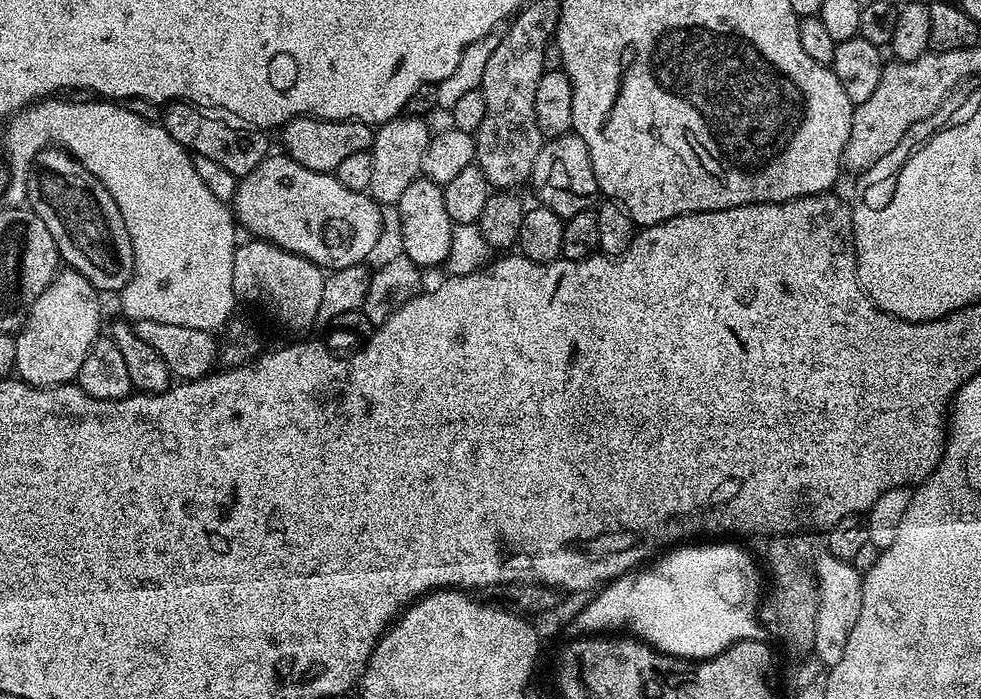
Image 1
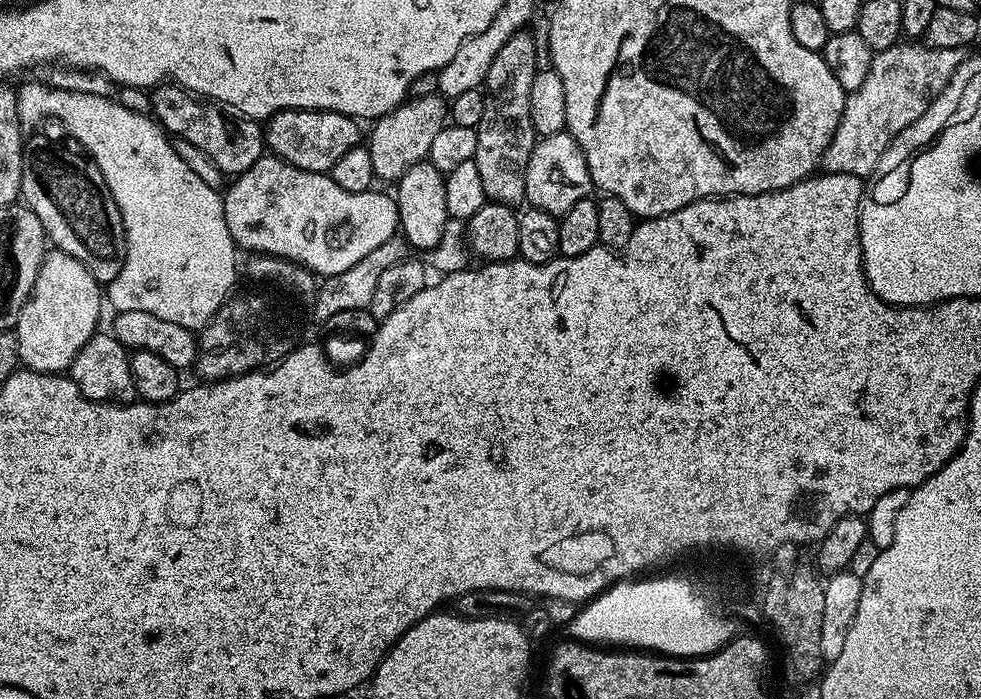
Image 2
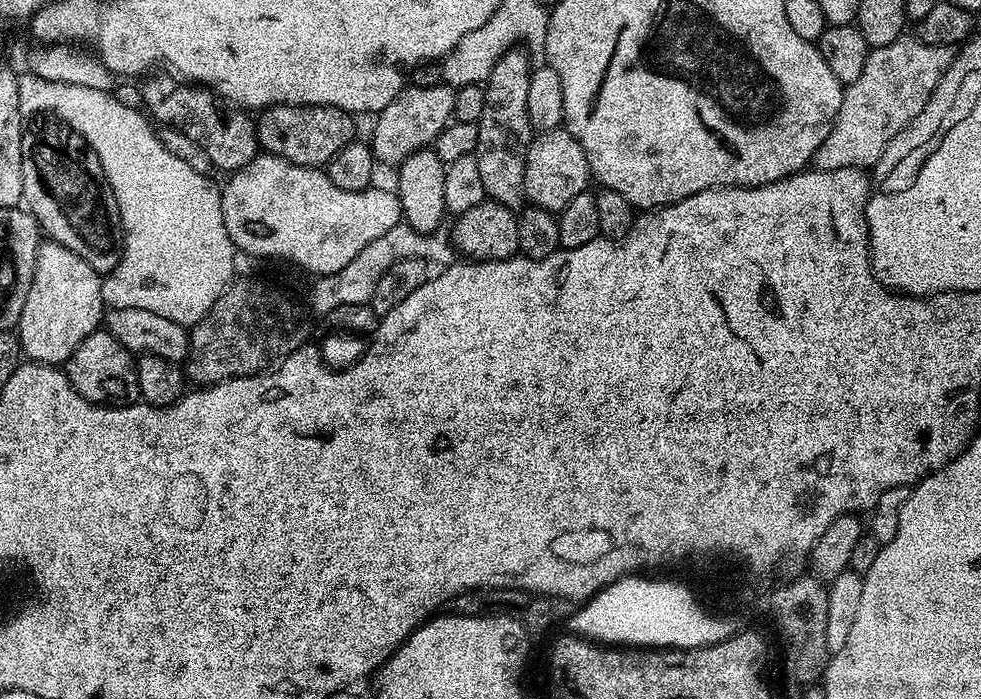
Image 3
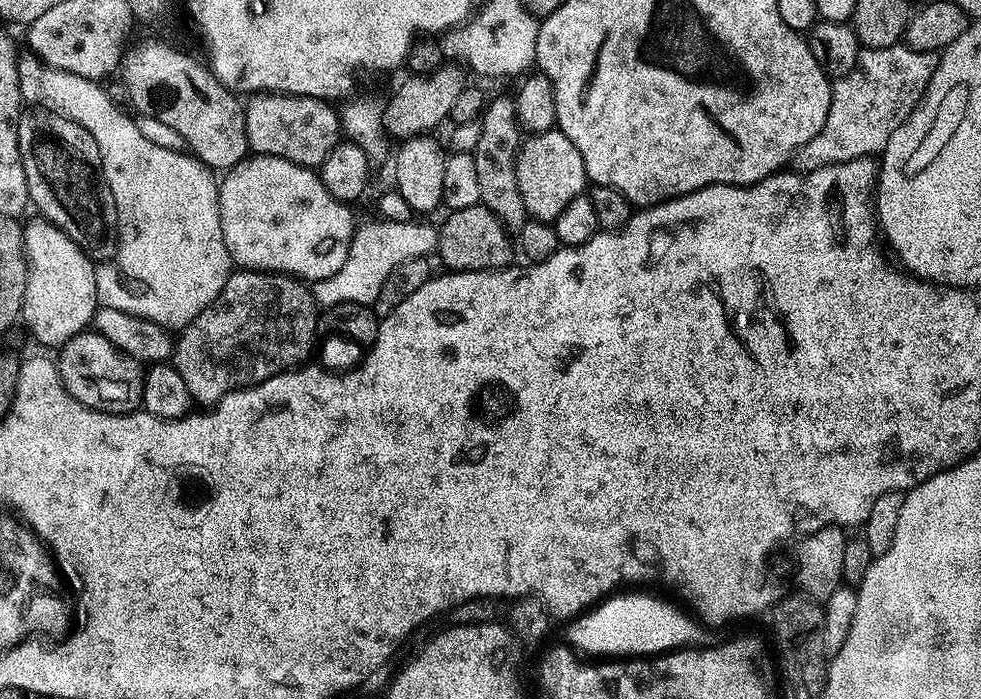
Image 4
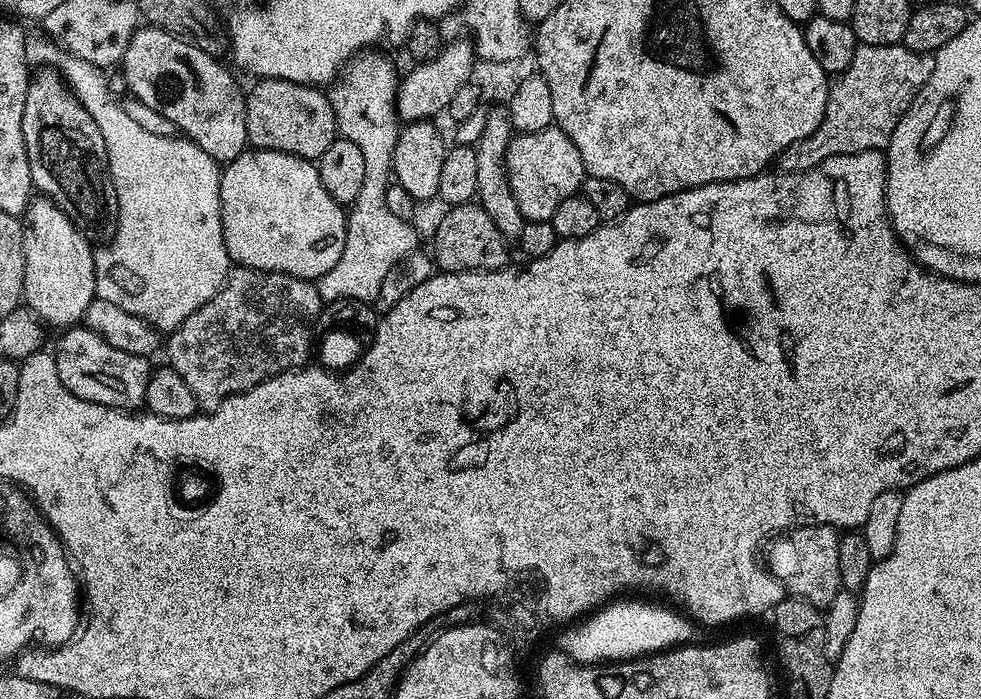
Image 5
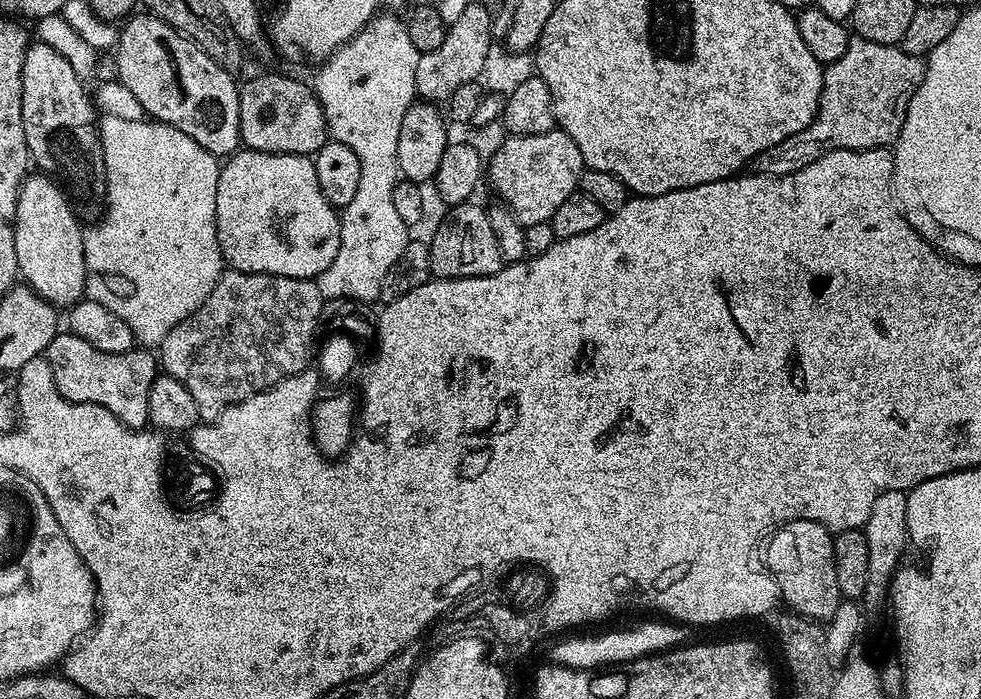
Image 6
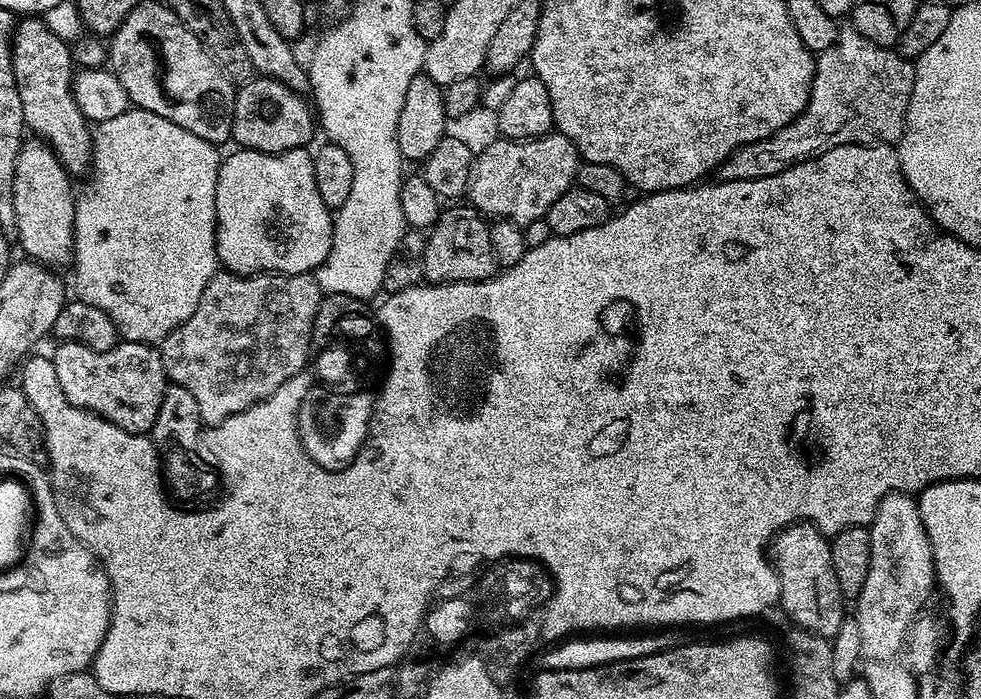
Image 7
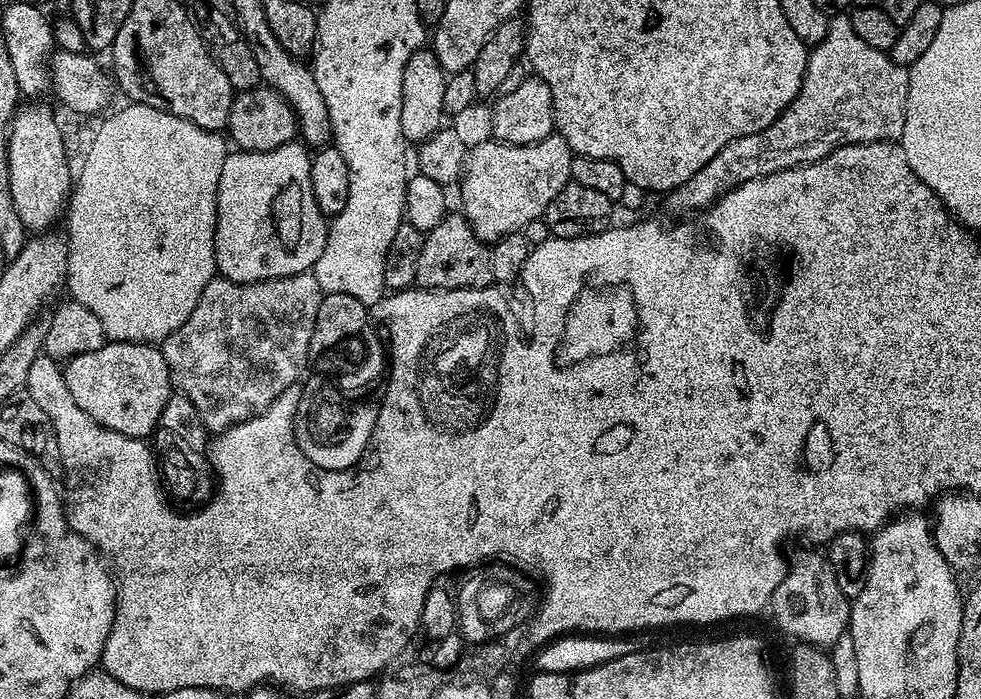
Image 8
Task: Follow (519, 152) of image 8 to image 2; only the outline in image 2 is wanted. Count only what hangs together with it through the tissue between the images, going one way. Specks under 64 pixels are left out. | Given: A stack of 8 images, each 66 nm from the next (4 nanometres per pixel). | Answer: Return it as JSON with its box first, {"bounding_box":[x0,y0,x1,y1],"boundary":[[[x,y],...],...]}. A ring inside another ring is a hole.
{"bounding_box":[526,130,594,218],"boundary":[[[567,130],[537,139],[526,166],[526,200],[533,208],[541,208],[557,218],[566,214],[579,200],[589,199],[594,185],[586,166],[584,151]]]}

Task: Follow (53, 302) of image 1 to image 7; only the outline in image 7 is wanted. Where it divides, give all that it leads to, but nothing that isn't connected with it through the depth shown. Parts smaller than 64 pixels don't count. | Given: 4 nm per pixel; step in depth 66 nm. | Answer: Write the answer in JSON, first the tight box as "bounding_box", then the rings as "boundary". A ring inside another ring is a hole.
{"bounding_box":[14,138,77,270],"boundary":[[[28,138],[20,145],[18,162],[14,166],[15,239],[27,259],[60,270],[73,259],[74,214],[77,197],[72,196],[73,177],[68,175],[52,149],[40,138]]]}

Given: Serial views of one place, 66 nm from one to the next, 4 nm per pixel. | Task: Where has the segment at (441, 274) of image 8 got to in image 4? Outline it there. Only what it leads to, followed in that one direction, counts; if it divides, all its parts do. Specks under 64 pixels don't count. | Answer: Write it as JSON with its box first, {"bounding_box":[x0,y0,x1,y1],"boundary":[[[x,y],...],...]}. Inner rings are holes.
{"bounding_box":[438,204,514,272],"boundary":[[[484,204],[454,208],[447,213],[444,225],[439,225],[438,256],[444,259],[444,268],[454,272],[486,272],[507,268],[513,263],[514,240],[509,229]]]}

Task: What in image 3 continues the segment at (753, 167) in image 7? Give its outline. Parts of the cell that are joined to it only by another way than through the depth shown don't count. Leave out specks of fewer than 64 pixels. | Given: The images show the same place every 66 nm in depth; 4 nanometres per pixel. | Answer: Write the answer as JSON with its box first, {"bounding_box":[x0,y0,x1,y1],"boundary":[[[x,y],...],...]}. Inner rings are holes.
{"bounding_box":[812,38,952,171],"boundary":[[[901,38],[890,46],[869,51],[862,74],[844,88],[842,106],[826,142],[812,156],[815,171],[843,168],[871,169],[882,158],[886,146],[926,106],[942,74],[952,64],[952,48],[923,44],[919,38]]]}

